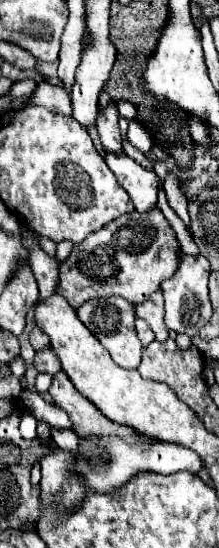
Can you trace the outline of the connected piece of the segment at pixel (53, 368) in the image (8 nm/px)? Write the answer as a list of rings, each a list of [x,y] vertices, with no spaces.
[[[51,347],[47,351],[35,353],[35,367],[37,367],[39,373],[49,373],[49,375],[55,375],[61,369],[59,357],[55,355],[55,351]]]

